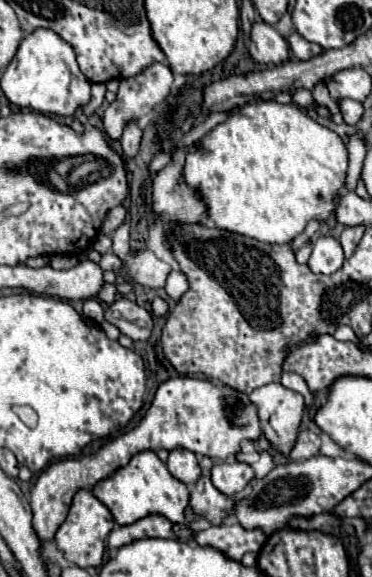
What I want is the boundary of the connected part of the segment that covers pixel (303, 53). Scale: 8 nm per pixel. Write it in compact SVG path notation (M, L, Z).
M296 31L290 33L288 41L290 41L290 49L292 49L292 53L294 53L296 59L308 61L308 59L312 59L312 57L316 57L316 55L322 53L322 47L320 47L320 45L314 45L314 43L306 41L306 39L304 39L300 33L296 33Z

